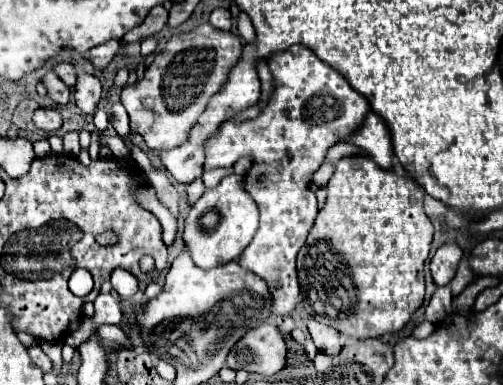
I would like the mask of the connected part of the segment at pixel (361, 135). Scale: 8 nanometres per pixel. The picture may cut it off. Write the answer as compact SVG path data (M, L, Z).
M370 112L366 116L364 126L358 130L358 134L348 136L346 142L352 142L352 144L360 146L362 150L366 150L378 166L384 166L384 170L394 168L390 130L388 130L386 122L382 118L378 118L376 112Z

